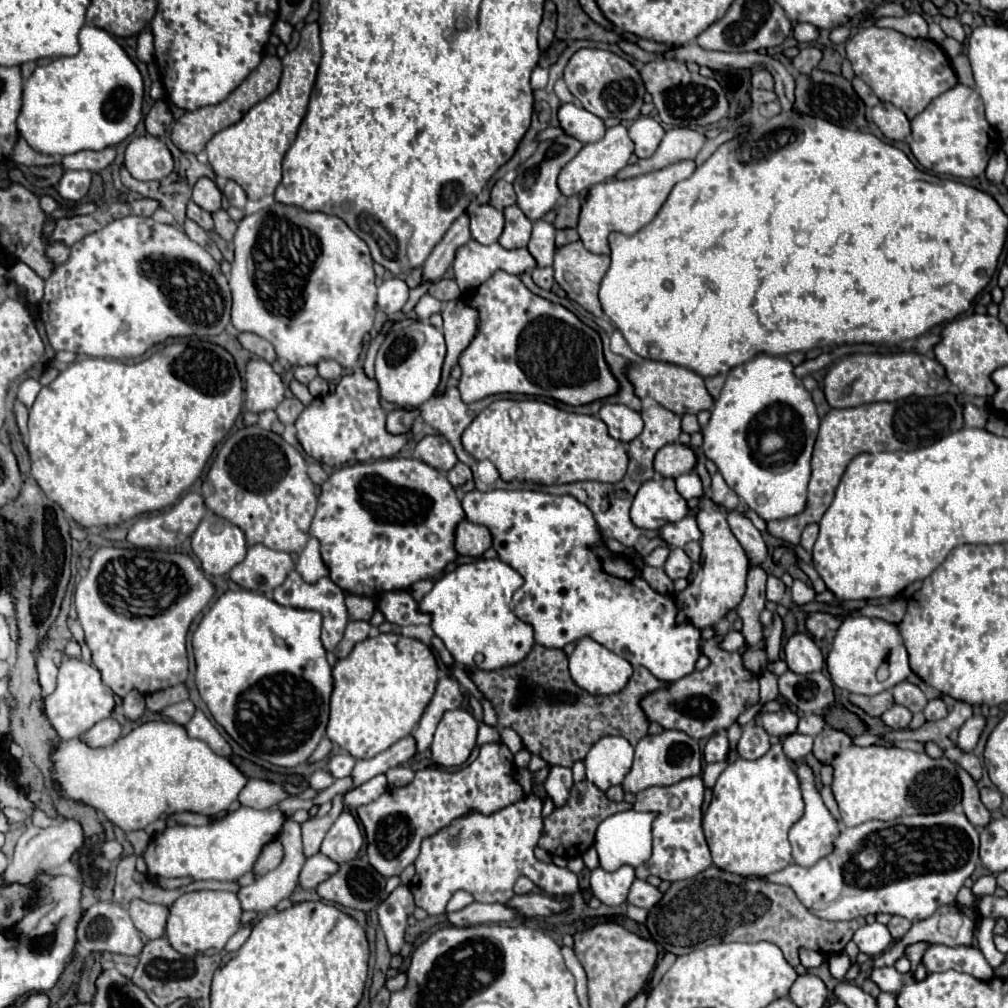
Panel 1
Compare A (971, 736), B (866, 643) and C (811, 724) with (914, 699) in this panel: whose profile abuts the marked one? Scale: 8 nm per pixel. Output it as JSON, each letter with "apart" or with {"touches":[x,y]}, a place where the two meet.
{"A":"apart","B":{"touches":[897,684]},"C":"apart"}

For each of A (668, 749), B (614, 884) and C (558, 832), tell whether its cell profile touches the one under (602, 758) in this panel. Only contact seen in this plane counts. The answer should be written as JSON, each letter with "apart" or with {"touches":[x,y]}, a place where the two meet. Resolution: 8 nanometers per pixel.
{"A":{"touches":[631,765]},"B":"apart","C":{"touches":[595,785]}}

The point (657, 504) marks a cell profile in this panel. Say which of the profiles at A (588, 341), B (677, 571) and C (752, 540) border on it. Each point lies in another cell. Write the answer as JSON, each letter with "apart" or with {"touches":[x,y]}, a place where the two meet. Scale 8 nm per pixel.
{"A":"apart","B":"apart","C":"apart"}

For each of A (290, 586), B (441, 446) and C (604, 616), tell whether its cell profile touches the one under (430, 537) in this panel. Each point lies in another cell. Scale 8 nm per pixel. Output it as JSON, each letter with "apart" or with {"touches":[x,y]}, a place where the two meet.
{"A":{"touches":[337,584]},"B":{"touches":[428,464]},"C":{"touches":[461,507]}}

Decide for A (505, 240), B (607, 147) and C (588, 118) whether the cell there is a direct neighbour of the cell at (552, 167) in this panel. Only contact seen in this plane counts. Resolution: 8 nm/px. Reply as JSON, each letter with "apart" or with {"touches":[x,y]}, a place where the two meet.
{"A":{"touches":[523,213]},"B":{"touches":[561,170]},"C":{"touches":[573,137]}}

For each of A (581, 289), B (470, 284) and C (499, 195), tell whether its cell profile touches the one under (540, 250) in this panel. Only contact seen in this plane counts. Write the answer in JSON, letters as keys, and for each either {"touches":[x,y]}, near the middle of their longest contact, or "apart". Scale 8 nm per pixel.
{"A":{"touches":[553,256]},"B":{"touches":[532,256]},"C":"apart"}

